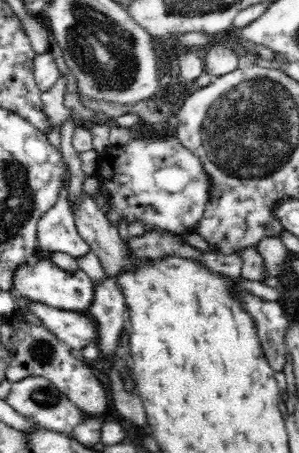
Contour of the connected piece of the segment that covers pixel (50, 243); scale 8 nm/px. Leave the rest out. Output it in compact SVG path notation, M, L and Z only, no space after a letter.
M64 161L57 201L38 218L37 241L40 251L60 251L74 259L82 259L92 250L75 226L75 217L68 201L70 179L72 172Z

